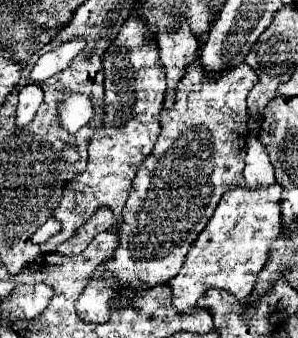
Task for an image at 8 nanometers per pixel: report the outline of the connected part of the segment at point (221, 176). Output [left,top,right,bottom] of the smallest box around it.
[77,56,257,322]

